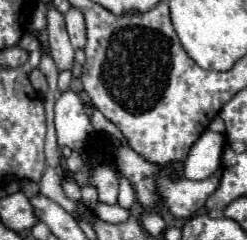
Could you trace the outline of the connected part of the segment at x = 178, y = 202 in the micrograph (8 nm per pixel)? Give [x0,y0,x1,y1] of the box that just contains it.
[157,171,221,218]

